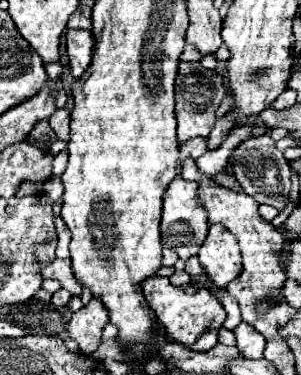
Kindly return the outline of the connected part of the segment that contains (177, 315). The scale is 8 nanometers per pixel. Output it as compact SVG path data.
M150 277L142 283L142 293L150 305L150 309L156 315L156 323L162 329L162 335L174 343L182 343L188 349L196 351L208 351L218 343L218 329L222 327L226 319L226 311L218 303L218 299L212 295L210 289L198 285L192 289L188 287L174 287L166 277Z

